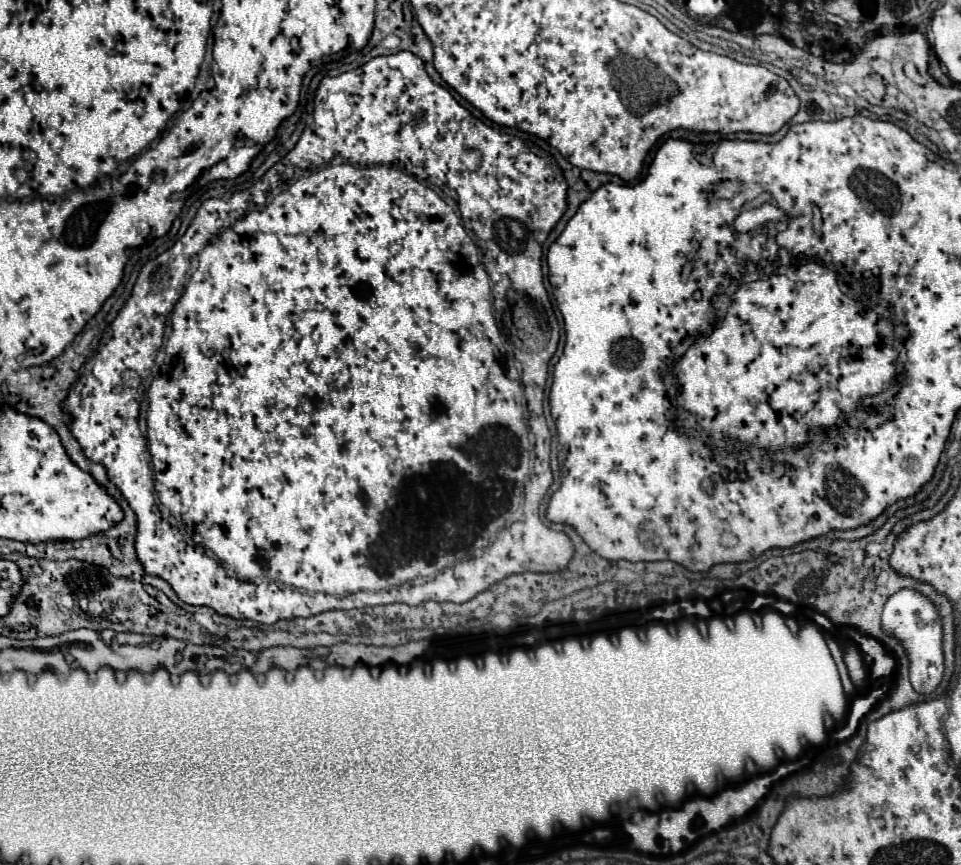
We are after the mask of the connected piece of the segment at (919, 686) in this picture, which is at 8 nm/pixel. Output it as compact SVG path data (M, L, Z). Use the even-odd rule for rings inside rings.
M900 589L886 601L882 623L884 623L884 631L892 631L892 635L900 639L900 643L908 653L912 687L922 695L930 695L932 691L936 691L944 675L942 617L938 613L938 607L916 589Z

